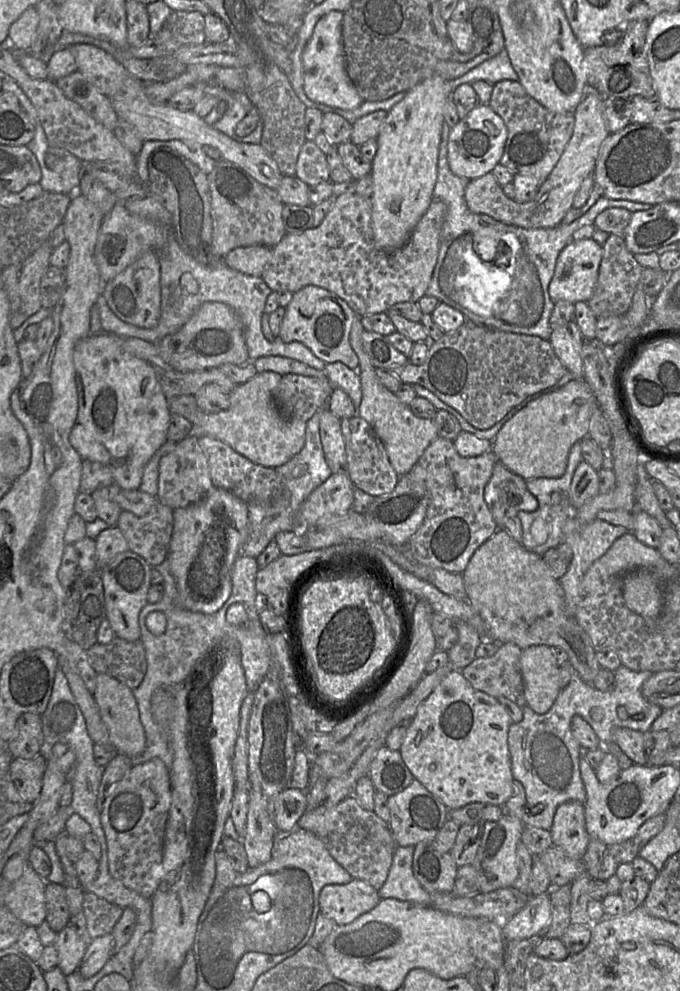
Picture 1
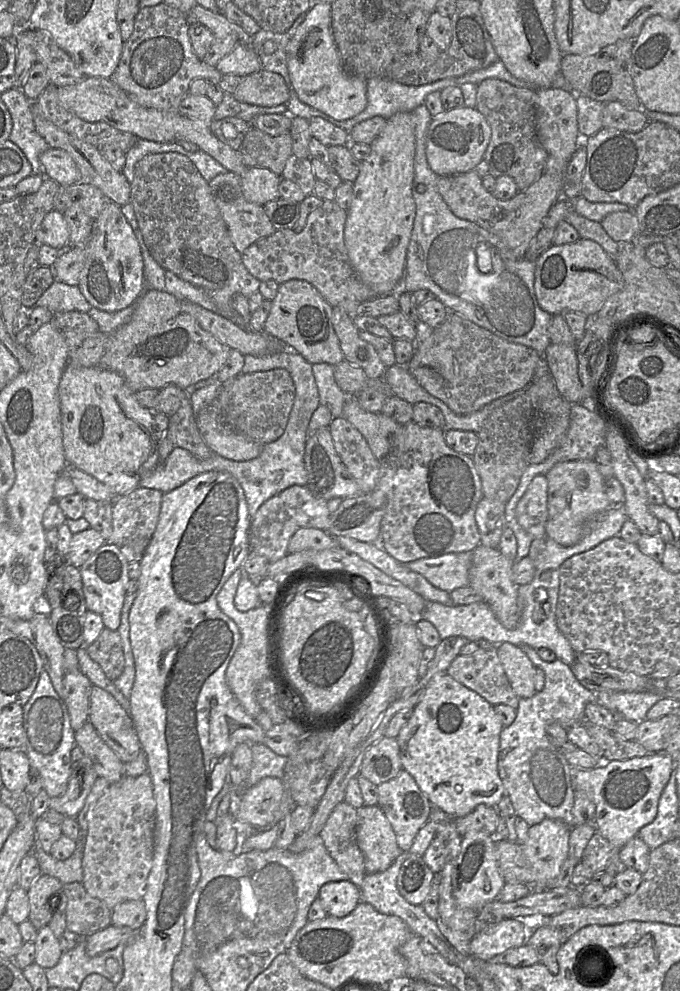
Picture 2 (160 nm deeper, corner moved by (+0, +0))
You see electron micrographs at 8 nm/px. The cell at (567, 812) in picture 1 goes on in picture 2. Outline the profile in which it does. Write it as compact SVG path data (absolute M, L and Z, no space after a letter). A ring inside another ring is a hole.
M544 819L528 830L528 838L520 843L532 870L532 887L546 888L554 880L569 856L571 827L561 820Z

